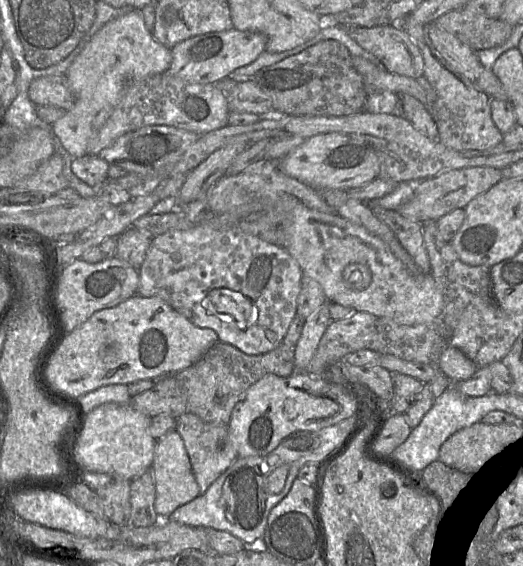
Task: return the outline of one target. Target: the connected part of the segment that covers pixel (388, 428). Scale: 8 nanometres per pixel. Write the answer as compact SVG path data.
M390 414L379 428L369 446L368 452L375 460L388 460L394 450L410 435L412 428L407 424L405 414Z

